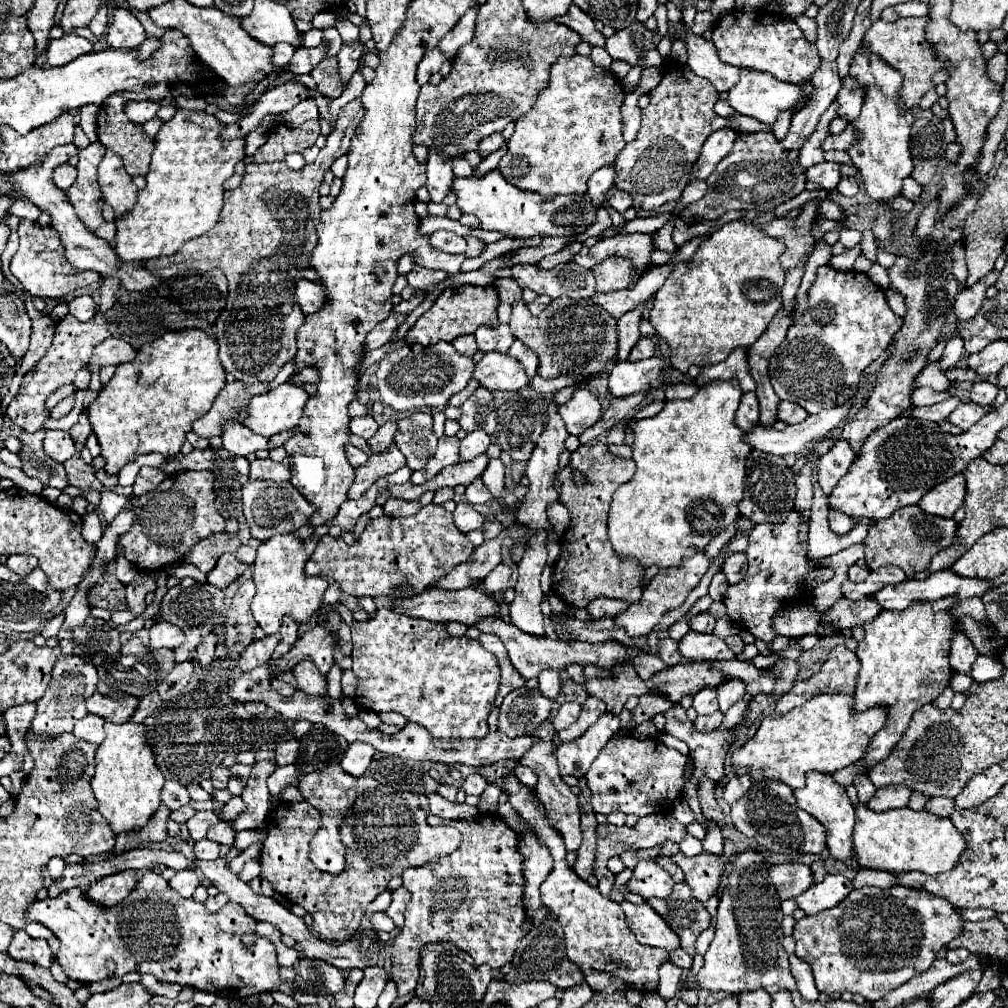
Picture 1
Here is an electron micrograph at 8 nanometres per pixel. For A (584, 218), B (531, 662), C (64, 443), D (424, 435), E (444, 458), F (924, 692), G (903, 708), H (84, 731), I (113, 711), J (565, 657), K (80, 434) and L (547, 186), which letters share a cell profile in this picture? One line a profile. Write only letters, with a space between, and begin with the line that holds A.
A
B J
C
D
E
F G
H
I
K
L

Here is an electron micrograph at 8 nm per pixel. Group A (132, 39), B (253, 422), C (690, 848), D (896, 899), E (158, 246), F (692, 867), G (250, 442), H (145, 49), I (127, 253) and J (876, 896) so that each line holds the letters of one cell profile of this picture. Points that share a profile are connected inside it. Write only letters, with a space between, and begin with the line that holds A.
A
B
C
D J
E I
F
G
H

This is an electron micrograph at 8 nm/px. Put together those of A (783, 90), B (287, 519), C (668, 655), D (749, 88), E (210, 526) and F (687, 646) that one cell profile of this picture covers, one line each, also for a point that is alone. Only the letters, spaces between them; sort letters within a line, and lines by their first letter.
A D
B
C
E
F

